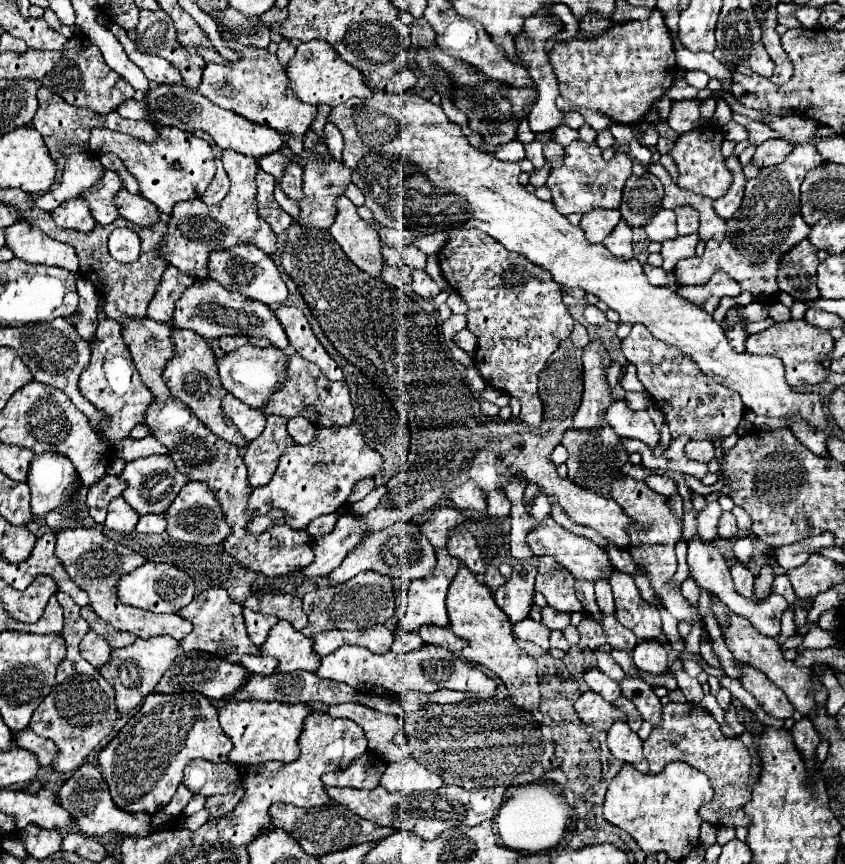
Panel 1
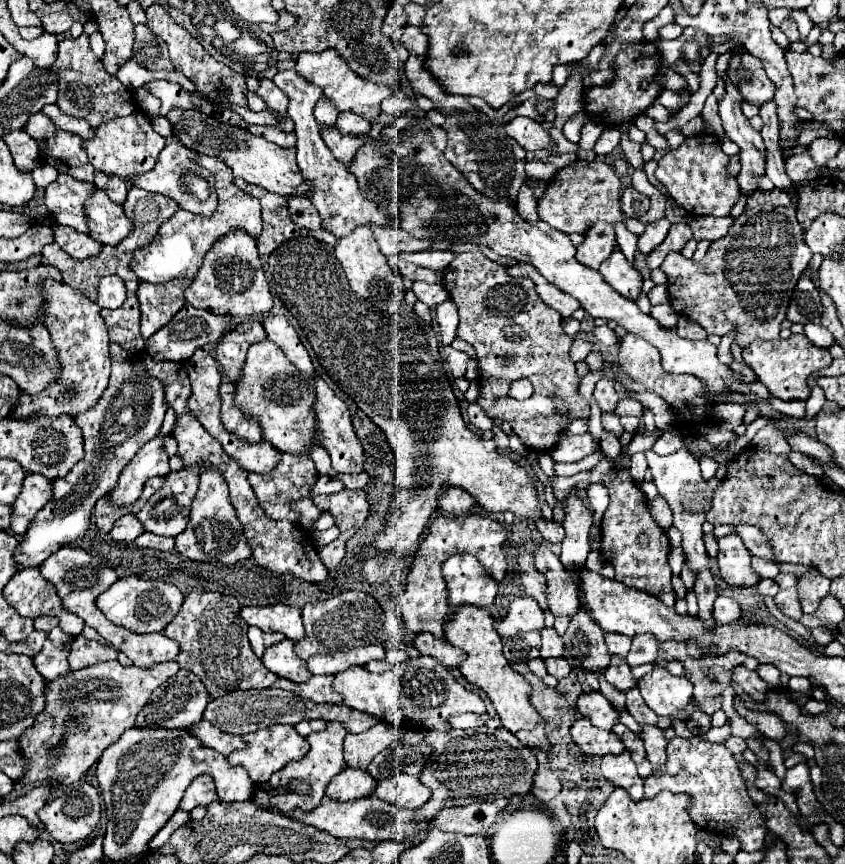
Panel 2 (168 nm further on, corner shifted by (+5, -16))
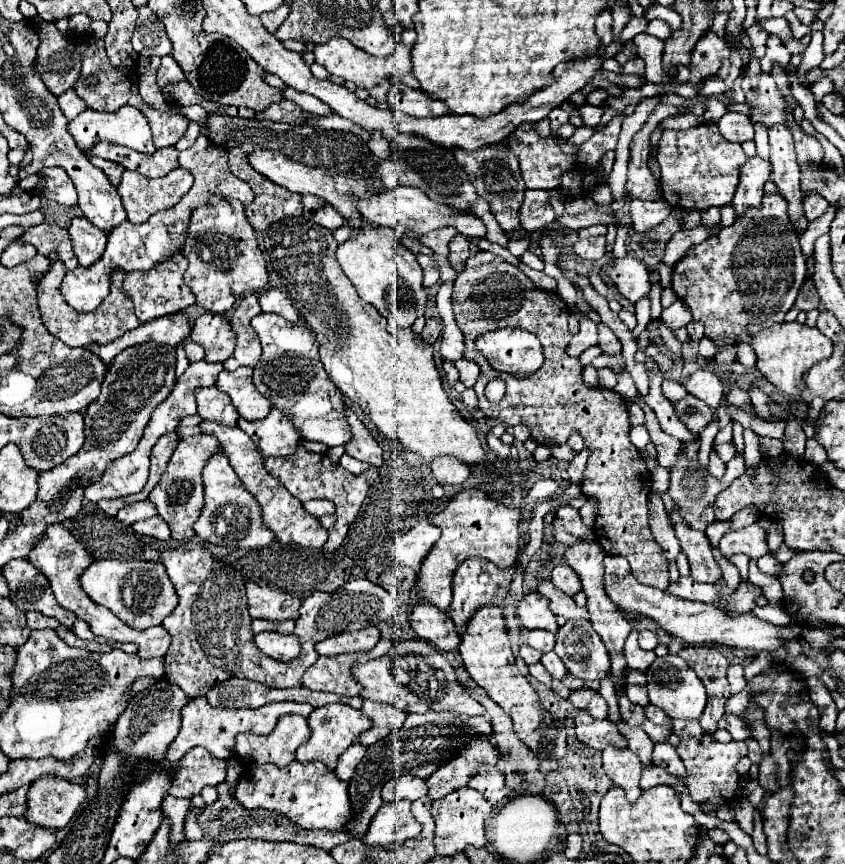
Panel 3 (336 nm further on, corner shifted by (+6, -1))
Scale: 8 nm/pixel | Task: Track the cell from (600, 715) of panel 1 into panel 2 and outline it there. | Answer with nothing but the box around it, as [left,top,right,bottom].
[570,718,624,756]

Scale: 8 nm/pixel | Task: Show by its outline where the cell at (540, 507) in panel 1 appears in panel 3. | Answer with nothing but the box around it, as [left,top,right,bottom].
[551,565,581,595]

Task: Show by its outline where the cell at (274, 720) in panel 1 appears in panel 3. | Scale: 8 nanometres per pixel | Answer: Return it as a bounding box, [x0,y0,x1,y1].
[235,715,311,767]

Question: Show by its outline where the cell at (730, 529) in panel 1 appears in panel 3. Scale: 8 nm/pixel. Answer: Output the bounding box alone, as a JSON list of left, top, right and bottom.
[719,523,769,561]

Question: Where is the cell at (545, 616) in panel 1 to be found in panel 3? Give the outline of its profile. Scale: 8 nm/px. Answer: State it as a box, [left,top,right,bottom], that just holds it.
[527,629,555,653]

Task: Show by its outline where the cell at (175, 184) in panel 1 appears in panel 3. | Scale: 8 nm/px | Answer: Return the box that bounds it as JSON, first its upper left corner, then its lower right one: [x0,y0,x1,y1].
[69,105,155,153]

